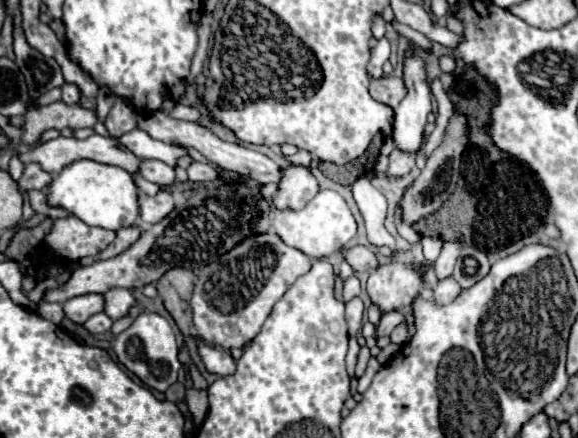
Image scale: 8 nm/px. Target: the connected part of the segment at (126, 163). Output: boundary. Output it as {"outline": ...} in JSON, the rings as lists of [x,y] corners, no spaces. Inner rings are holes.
{"outline":[[[93,134],[85,140],[77,140],[73,136],[57,136],[49,142],[43,142],[35,148],[31,148],[29,152],[19,154],[19,158],[24,164],[29,162],[37,162],[45,172],[49,172],[51,176],[55,176],[57,172],[61,172],[61,168],[65,168],[65,164],[71,164],[73,160],[97,160],[101,164],[113,164],[113,166],[119,166],[127,172],[139,172],[139,158],[129,152],[125,146],[121,146],[117,140],[113,138],[107,138],[107,136],[101,136],[101,134]]]}

